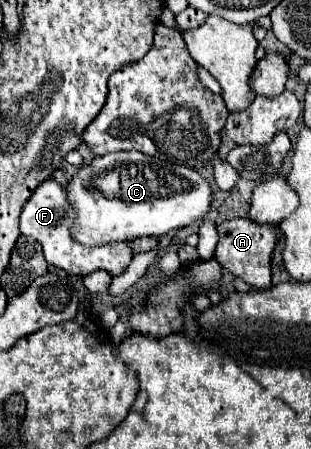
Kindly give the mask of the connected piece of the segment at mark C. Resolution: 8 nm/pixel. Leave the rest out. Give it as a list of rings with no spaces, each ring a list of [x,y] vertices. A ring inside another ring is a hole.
[[[138,151],[108,153],[96,157],[66,185],[68,199],[78,217],[72,227],[72,237],[82,245],[104,245],[136,237],[162,237],[200,221],[210,211],[214,201],[212,187],[204,175],[168,161],[158,161]],[[112,181],[114,189],[108,189]]]

